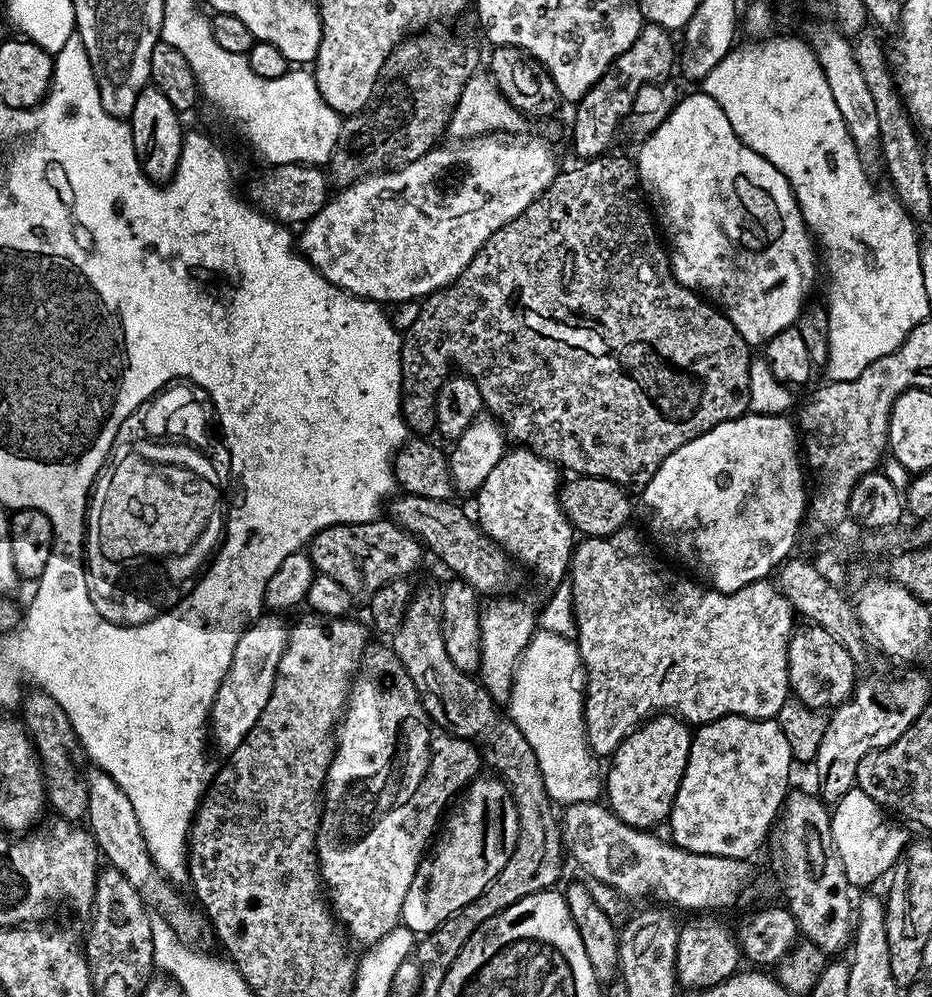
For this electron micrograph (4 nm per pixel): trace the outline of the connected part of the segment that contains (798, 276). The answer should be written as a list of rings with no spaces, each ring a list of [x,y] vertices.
[[[696,90],[689,96],[683,96],[681,95],[673,105],[672,113],[649,136],[643,137],[641,144],[644,145],[641,146],[640,153],[634,156],[636,174],[640,177],[643,195],[650,201],[655,215],[658,217],[659,227],[666,237],[666,244],[670,249],[672,273],[676,281],[682,286],[700,293],[719,308],[725,318],[732,323],[734,330],[738,330],[738,334],[742,334],[742,338],[749,346],[756,346],[756,344],[763,346],[782,330],[793,327],[796,319],[799,318],[809,299],[809,297],[807,298],[808,291],[812,288],[812,279],[816,276],[816,268],[818,272],[818,248],[814,243],[812,233],[804,225],[796,195],[792,193],[788,179],[774,165],[766,162],[766,158],[762,158],[762,154],[750,150],[750,146],[742,143],[738,134],[734,134],[734,126],[730,126],[730,118],[726,118],[726,110],[722,110],[722,106],[718,106],[718,102],[714,102],[714,98],[710,98],[702,90]]]

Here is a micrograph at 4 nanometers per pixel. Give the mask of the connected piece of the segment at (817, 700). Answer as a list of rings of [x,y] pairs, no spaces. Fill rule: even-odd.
[[[815,626],[797,627],[788,640],[788,686],[795,699],[821,710],[843,704],[858,683],[858,663],[846,646],[826,630]]]

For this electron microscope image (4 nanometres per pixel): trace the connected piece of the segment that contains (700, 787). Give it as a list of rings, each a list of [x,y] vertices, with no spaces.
[[[723,716],[717,720],[712,720],[708,724],[699,725],[695,729],[690,746],[690,758],[686,762],[686,770],[682,782],[678,786],[678,794],[674,798],[670,823],[673,828],[673,838],[671,843],[685,848],[687,852],[694,854],[710,854],[711,856],[729,856],[735,860],[748,860],[764,844],[764,839],[769,839],[774,825],[777,823],[781,808],[784,807],[784,798],[790,791],[788,785],[788,775],[794,769],[794,761],[790,754],[790,742],[786,742],[786,734],[782,734],[780,727],[776,725],[775,719],[771,720],[751,720],[745,716]]]

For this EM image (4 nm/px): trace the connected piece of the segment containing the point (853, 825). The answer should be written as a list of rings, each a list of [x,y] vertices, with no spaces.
[[[857,787],[850,789],[834,805],[831,814],[832,837],[849,885],[872,884],[879,876],[887,877],[910,843],[910,835],[903,828],[905,825],[890,818],[889,813],[874,802],[874,798],[870,798],[870,794]]]

